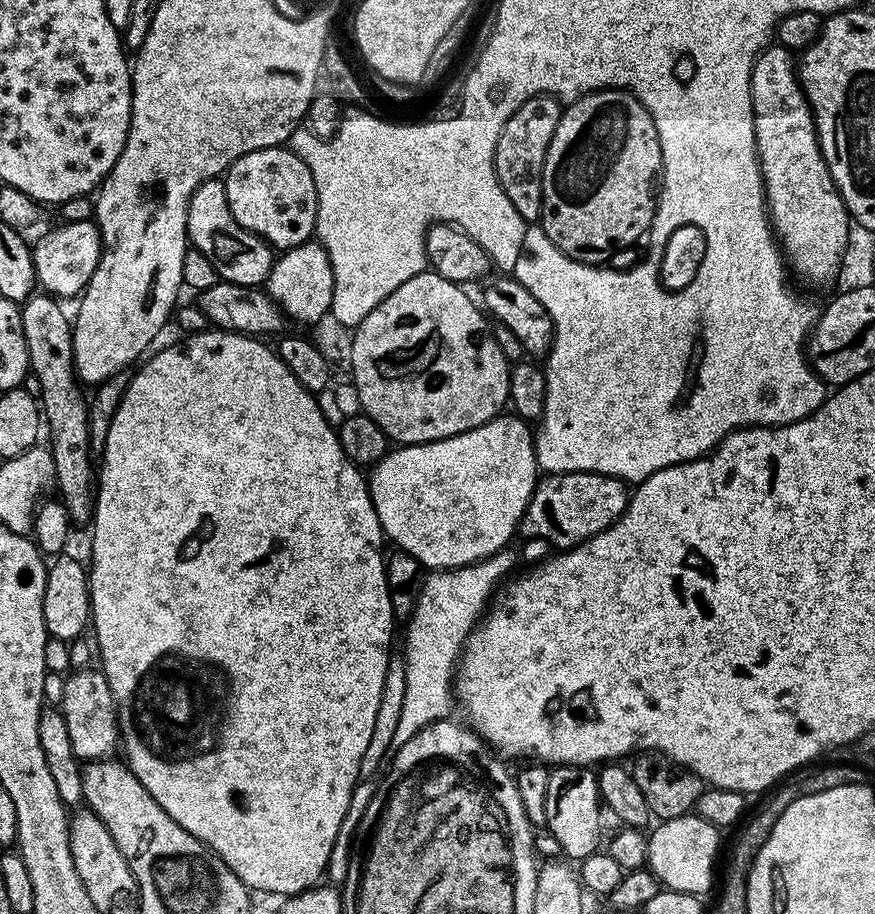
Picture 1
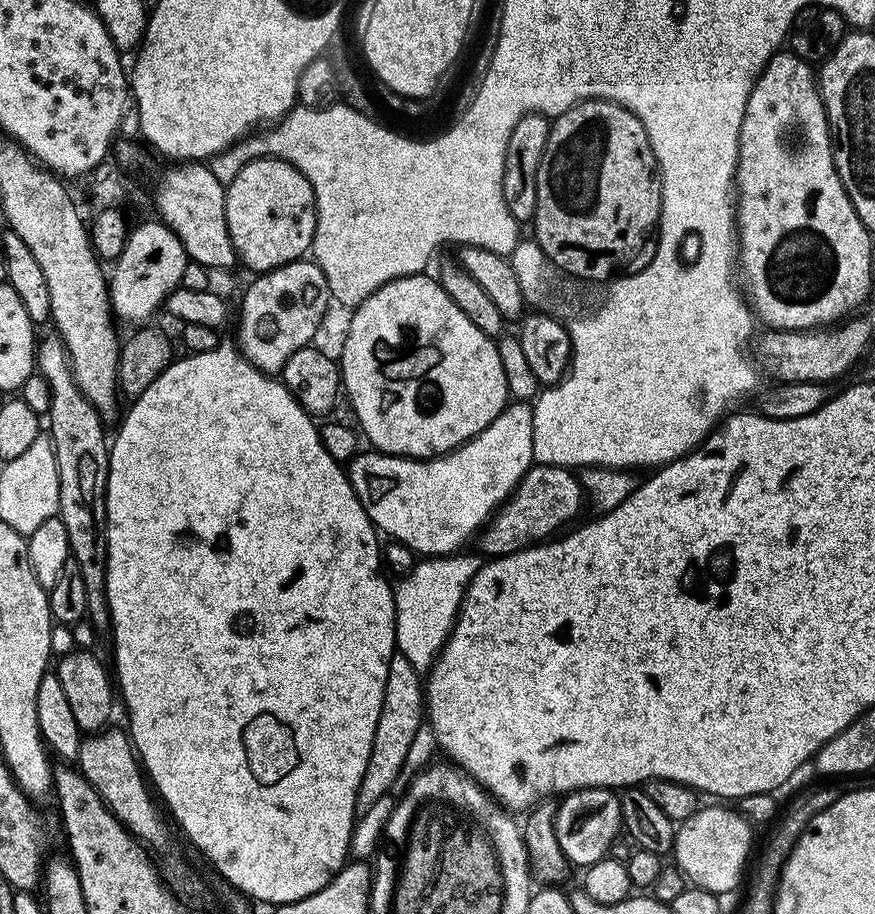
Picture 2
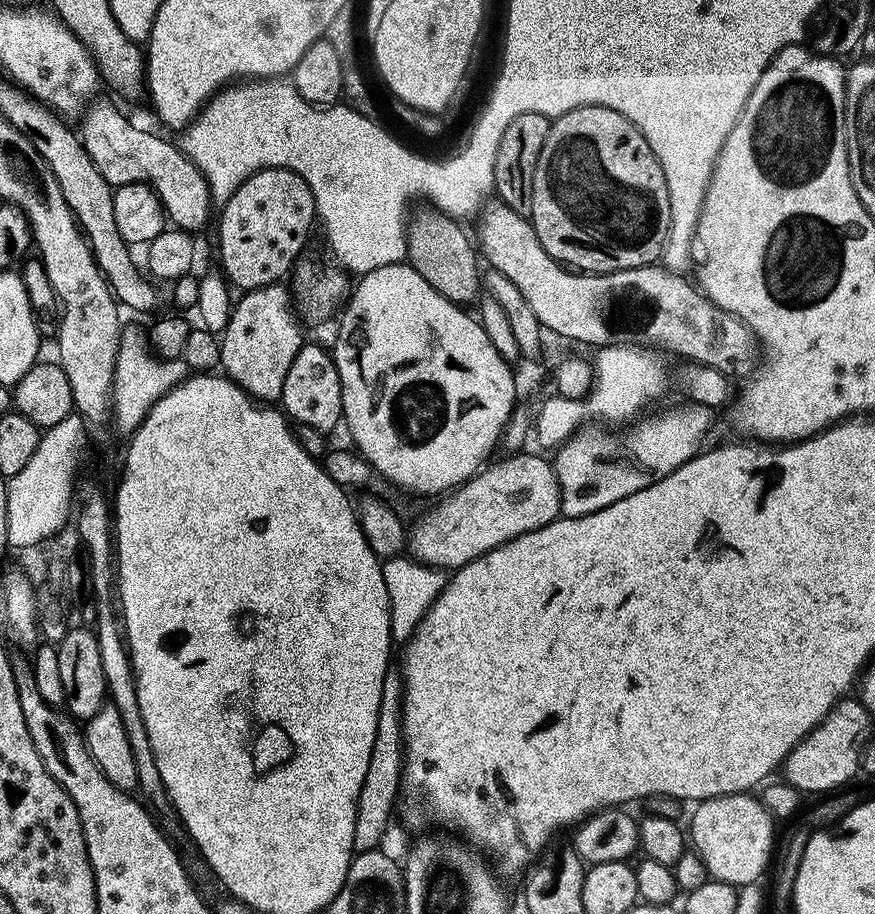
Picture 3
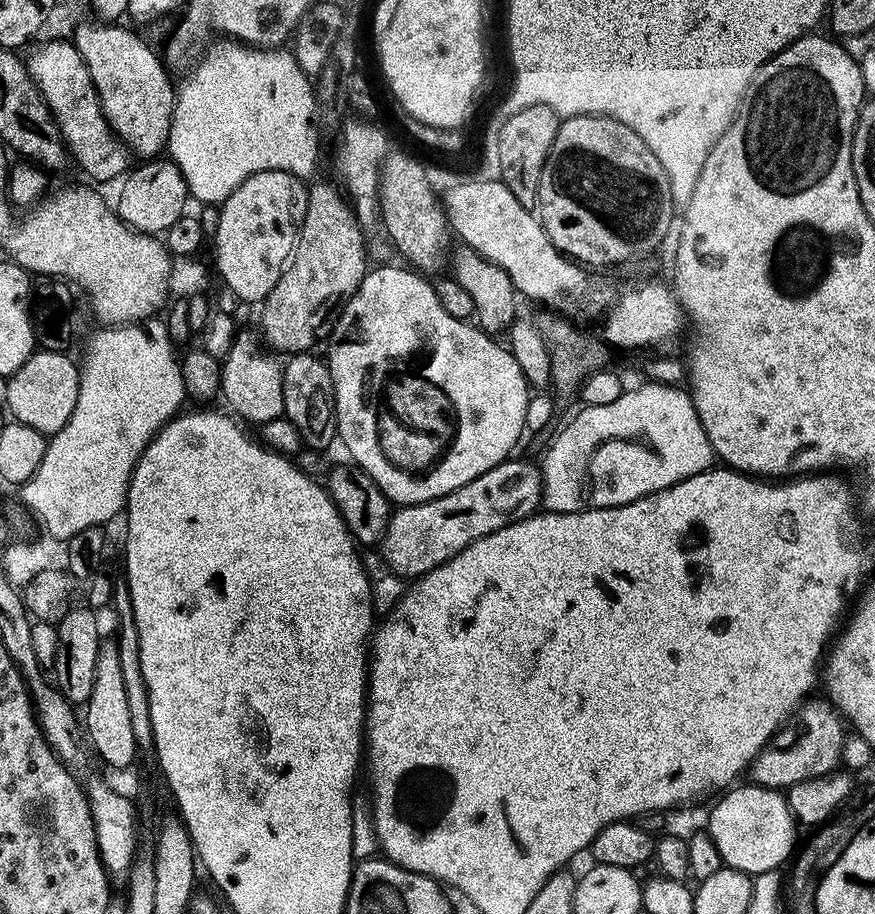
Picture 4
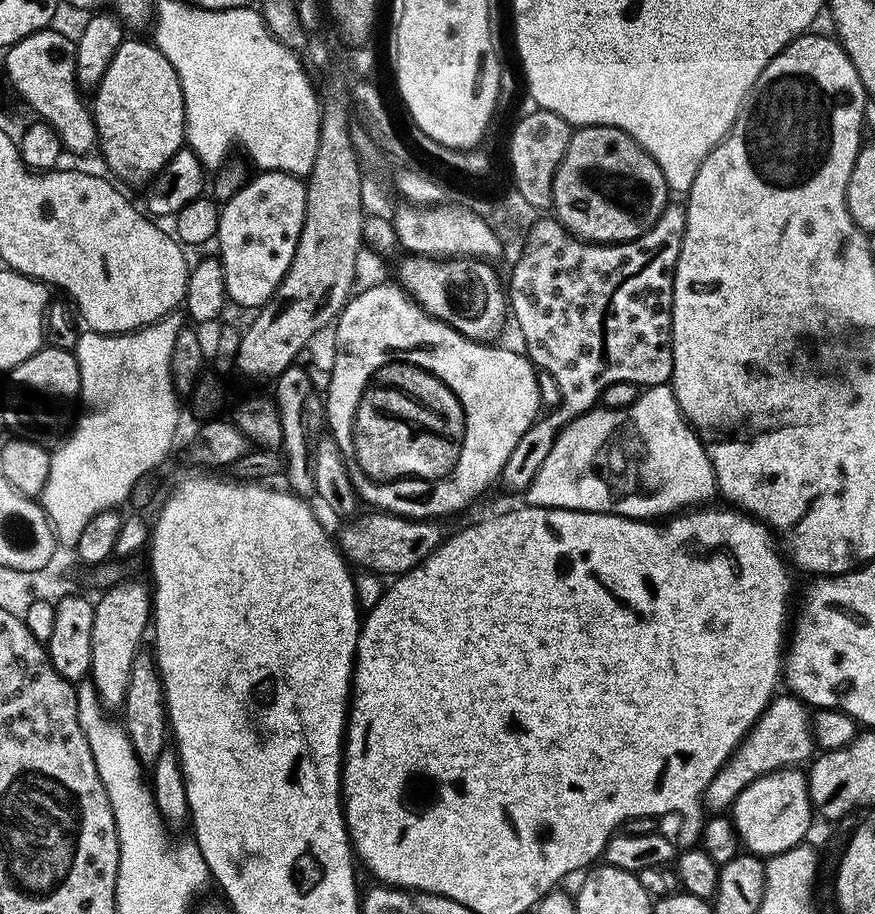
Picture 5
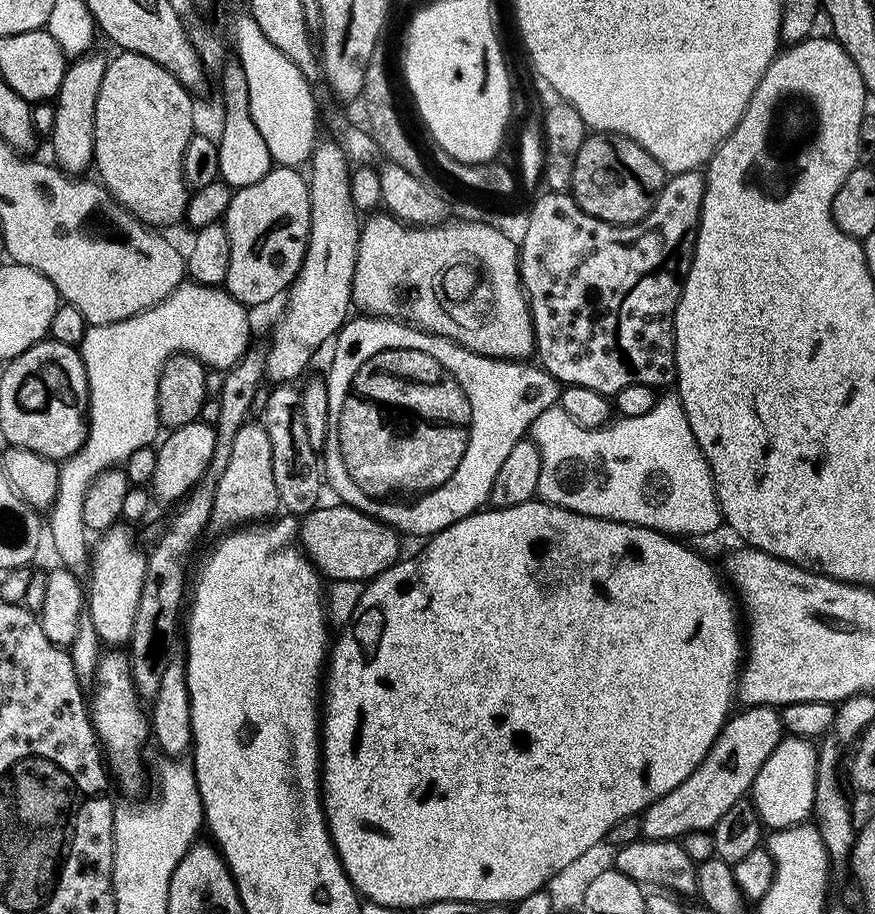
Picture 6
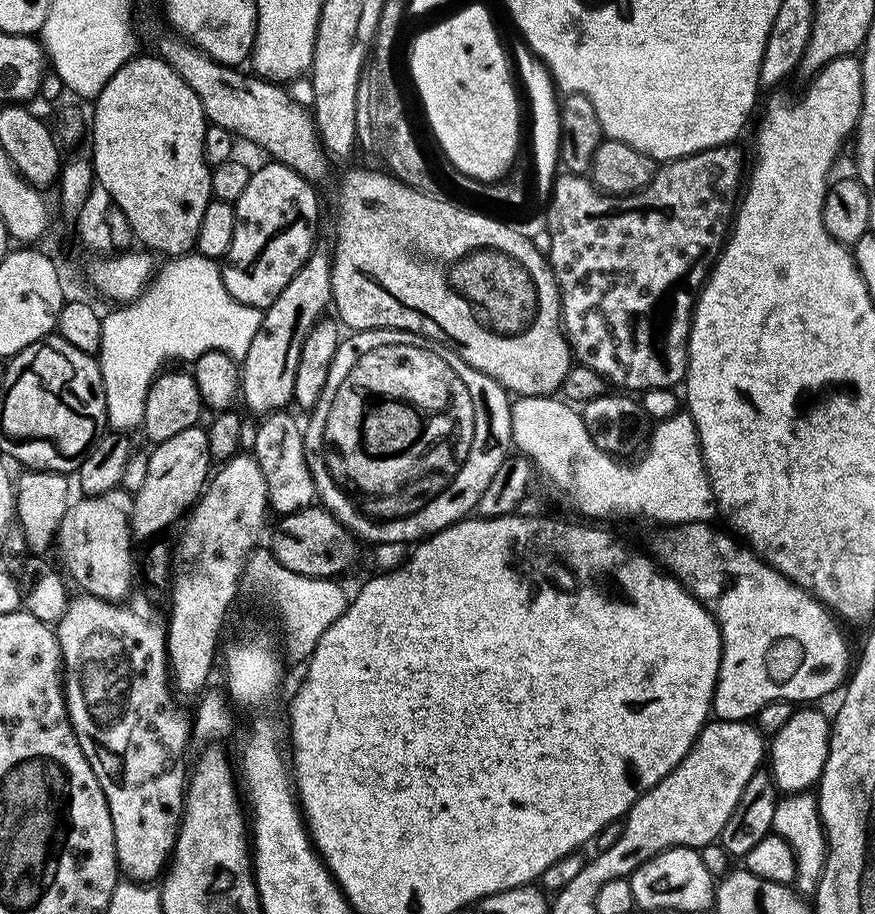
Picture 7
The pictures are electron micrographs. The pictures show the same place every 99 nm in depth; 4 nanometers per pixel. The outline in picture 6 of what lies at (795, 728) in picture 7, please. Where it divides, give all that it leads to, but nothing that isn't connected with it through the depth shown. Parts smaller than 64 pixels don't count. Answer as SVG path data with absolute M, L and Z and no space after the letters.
M785 735L774 746L750 789L750 799L765 829L794 828L813 815L817 759L817 745L803 736Z

